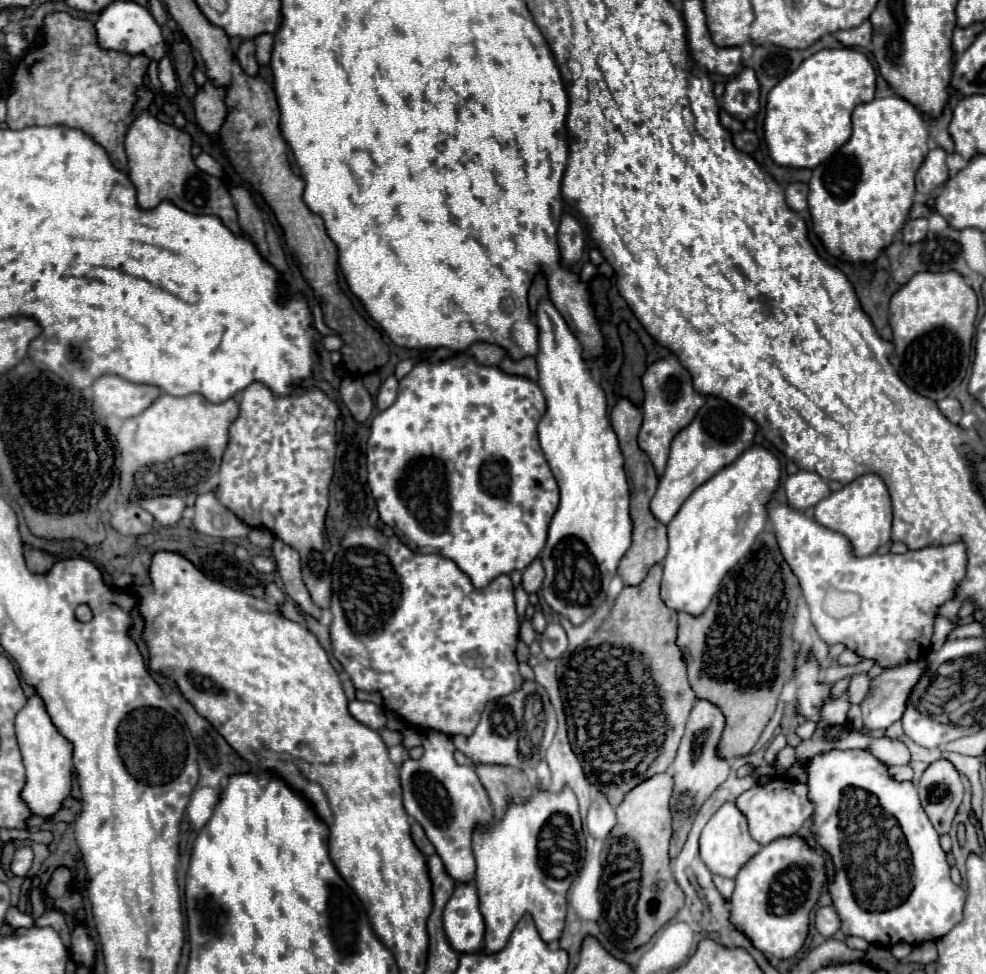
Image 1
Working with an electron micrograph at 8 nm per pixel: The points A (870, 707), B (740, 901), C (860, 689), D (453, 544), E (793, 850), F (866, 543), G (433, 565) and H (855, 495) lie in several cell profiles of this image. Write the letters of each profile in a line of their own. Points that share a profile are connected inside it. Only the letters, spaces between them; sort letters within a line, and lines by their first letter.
A
B E
C
D
F H
G

